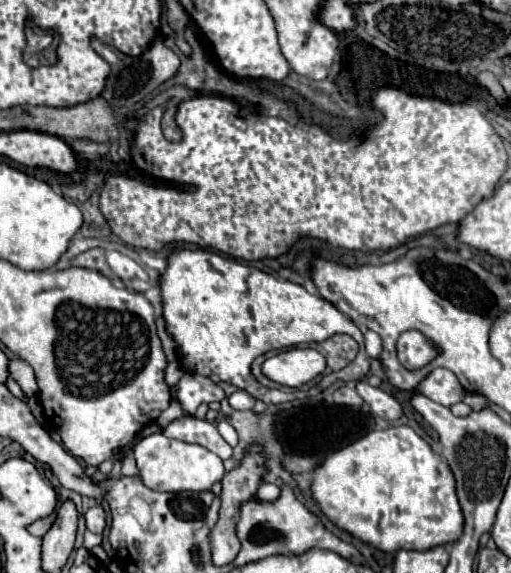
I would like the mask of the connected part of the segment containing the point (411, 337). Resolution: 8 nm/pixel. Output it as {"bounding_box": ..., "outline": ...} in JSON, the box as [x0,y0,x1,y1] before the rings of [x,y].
{"bounding_box":[398,331,436,369],"outline":[[[406,331],[398,339],[398,359],[408,369],[420,369],[436,355],[434,345],[418,331]]]}

